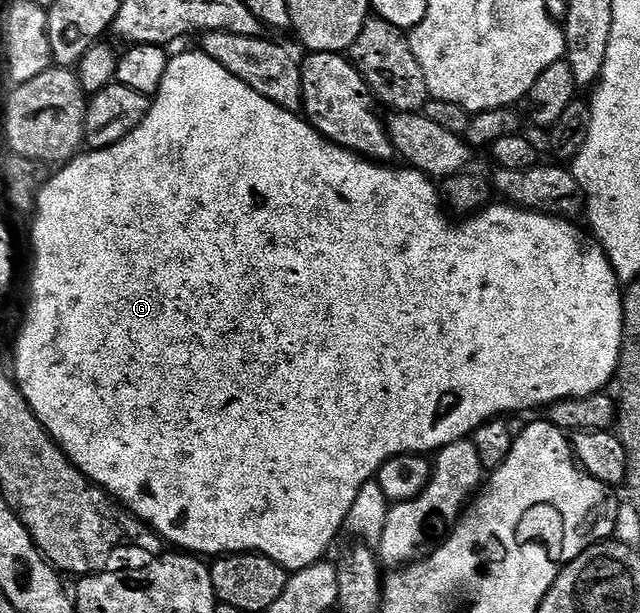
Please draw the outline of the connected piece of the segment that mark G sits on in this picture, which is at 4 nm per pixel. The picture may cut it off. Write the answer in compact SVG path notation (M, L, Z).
M201 51L180 53L169 60L160 89L151 98L146 119L142 119L139 127L130 131L126 139L114 143L109 149L84 151L81 156L84 161L76 161L76 165L59 166L45 183L44 197L40 197L40 225L36 225L36 305L32 305L28 329L24 329L24 337L20 337L20 375L16 378L17 384L22 387L24 395L28 394L27 400L32 401L32 409L44 417L44 425L48 425L48 429L60 437L60 442L64 441L64 449L76 457L79 465L84 465L84 473L92 473L95 481L104 481L112 493L124 497L125 503L136 509L139 521L159 533L167 544L169 541L177 545L180 548L177 550L203 555L208 559L230 553L261 553L277 561L286 570L305 569L325 560L327 553L324 552L335 543L340 529L342 533L345 528L350 507L354 507L354 499L358 499L358 491L362 491L367 481L375 478L391 457L403 457L406 453L432 455L453 445L455 441L471 438L476 428L487 421L505 415L524 415L528 413L527 409L543 410L555 401L602 393L609 388L607 385L613 384L622 351L624 295L621 282L616 280L616 272L600 242L589 236L583 228L580 230L576 223L563 217L531 213L529 209L518 209L507 203L489 204L479 213L465 216L461 225L455 225L448 221L447 212L440 213L442 198L433 178L411 167L388 169L392 167L369 161L366 157L335 145L333 141L327 141L303 116L263 98L253 87L242 83L241 79L226 71L221 63L216 63Z

